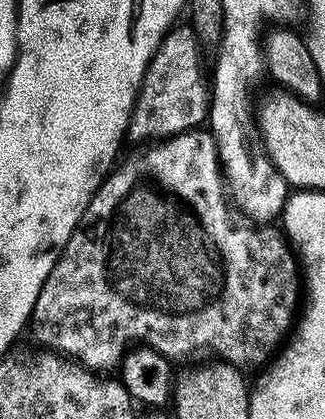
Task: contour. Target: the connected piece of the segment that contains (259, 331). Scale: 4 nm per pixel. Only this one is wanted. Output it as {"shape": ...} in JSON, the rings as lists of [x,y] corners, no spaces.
{"shape":[[[194,128],[183,134],[176,134],[174,138],[157,140],[154,143],[154,146],[139,151],[134,158],[127,159],[125,163],[122,161],[121,170],[120,166],[114,169],[102,182],[101,187],[94,192],[93,199],[89,201],[89,207],[85,209],[81,225],[77,227],[77,231],[69,237],[67,244],[62,248],[60,258],[51,268],[51,272],[35,300],[31,331],[33,330],[34,336],[41,341],[38,343],[42,347],[52,348],[65,356],[75,356],[76,361],[94,372],[112,371],[109,369],[112,366],[114,369],[120,363],[121,357],[126,350],[130,349],[131,343],[148,343],[145,341],[152,334],[169,334],[169,346],[171,349],[177,350],[177,354],[181,358],[206,346],[213,353],[210,355],[227,361],[232,366],[246,368],[245,366],[262,365],[261,367],[264,367],[274,357],[278,347],[286,341],[299,310],[297,293],[299,295],[302,293],[303,286],[299,281],[298,259],[284,233],[278,227],[276,230],[276,225],[245,224],[249,226],[240,226],[239,223],[232,222],[234,211],[231,209],[231,202],[227,197],[227,187],[221,172],[221,161],[217,155],[217,145],[212,134],[204,129]]]}

